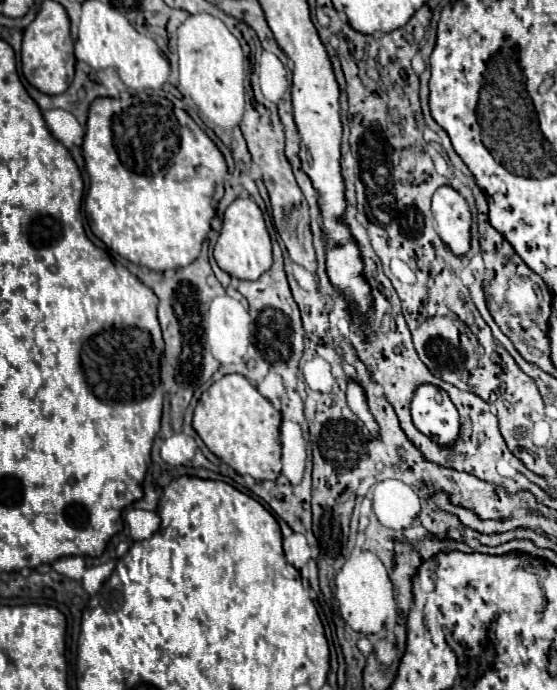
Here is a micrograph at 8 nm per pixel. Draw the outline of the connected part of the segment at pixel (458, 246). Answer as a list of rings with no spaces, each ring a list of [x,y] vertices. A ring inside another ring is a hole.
[[[452,187],[436,189],[432,197],[432,213],[438,223],[438,235],[458,257],[470,251],[470,209],[466,199]]]

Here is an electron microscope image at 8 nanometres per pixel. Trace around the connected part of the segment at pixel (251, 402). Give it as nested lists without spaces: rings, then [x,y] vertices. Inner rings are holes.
[[[224,375],[206,389],[194,409],[194,429],[206,447],[236,473],[274,481],[280,475],[280,423],[282,415],[244,375]]]

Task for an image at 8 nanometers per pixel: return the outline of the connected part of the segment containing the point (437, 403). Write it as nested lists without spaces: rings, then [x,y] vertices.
[[[432,383],[416,387],[412,397],[412,419],[424,435],[430,435],[440,445],[450,447],[450,443],[458,439],[458,411],[448,393]]]

